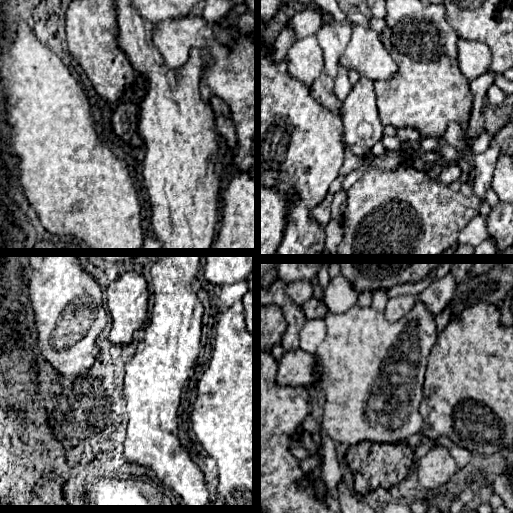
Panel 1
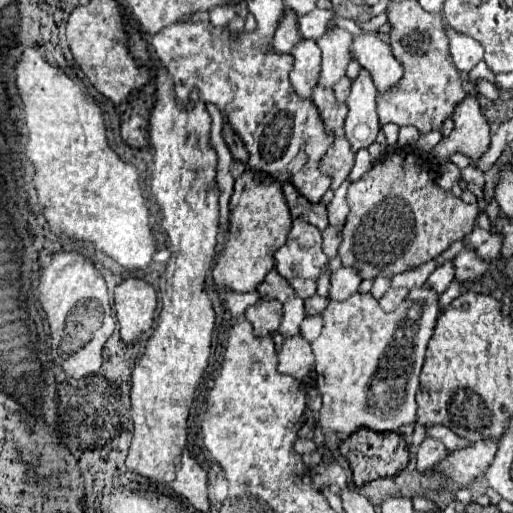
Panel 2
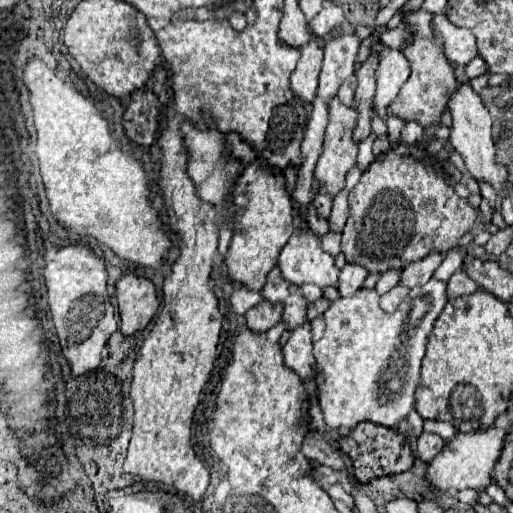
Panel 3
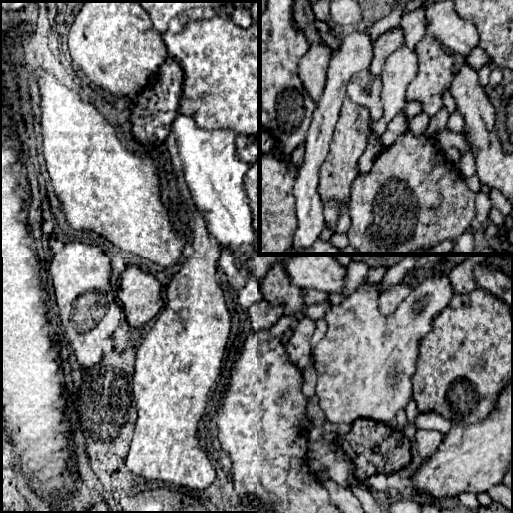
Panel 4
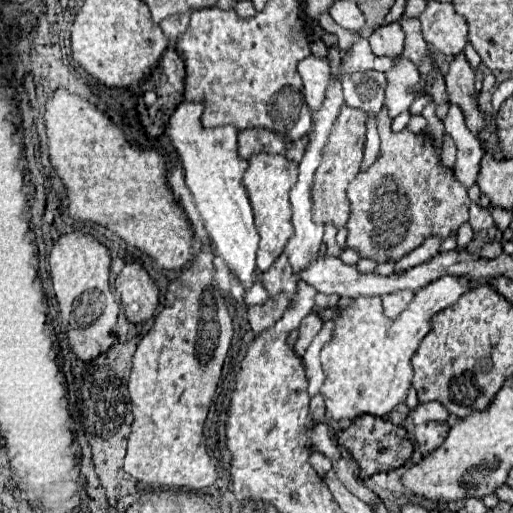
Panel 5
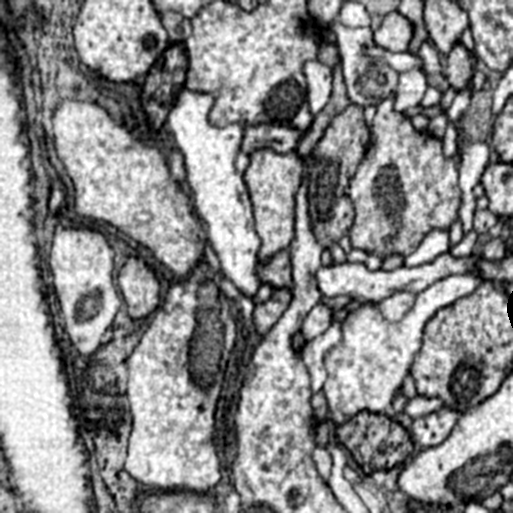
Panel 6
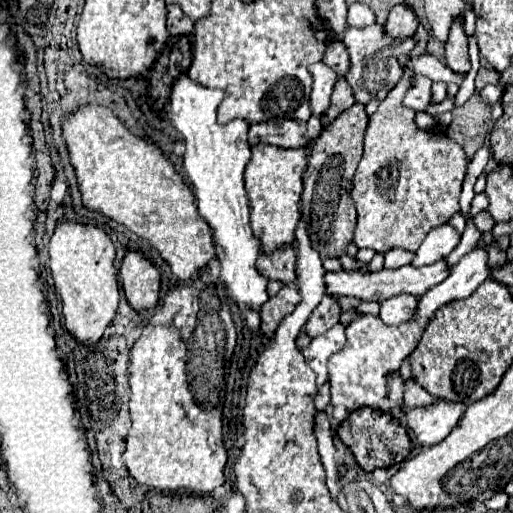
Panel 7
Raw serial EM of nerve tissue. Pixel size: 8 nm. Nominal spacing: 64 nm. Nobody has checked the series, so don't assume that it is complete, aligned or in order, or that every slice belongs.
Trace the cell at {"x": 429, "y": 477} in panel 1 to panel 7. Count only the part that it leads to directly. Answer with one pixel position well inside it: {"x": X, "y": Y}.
{"x": 433, "y": 425}

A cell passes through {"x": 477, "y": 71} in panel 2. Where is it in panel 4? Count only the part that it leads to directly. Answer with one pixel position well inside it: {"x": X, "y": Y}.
{"x": 479, "y": 57}

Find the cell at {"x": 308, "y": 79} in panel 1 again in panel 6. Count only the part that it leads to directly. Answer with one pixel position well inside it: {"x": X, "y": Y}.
{"x": 319, "y": 75}

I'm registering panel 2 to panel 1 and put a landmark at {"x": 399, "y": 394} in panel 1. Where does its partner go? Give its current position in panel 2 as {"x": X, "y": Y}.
{"x": 395, "y": 387}

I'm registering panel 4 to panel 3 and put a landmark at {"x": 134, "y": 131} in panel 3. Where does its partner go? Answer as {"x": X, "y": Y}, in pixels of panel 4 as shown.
{"x": 136, "y": 134}

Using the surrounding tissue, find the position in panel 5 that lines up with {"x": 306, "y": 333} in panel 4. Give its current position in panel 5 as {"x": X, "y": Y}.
{"x": 308, "y": 333}

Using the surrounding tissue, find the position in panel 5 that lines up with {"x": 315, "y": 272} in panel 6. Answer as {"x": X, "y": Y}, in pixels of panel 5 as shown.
{"x": 315, "y": 272}

